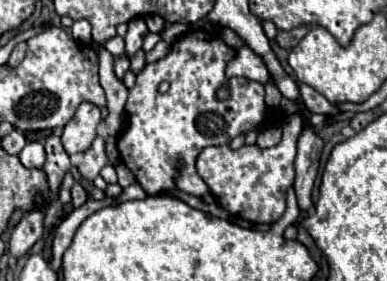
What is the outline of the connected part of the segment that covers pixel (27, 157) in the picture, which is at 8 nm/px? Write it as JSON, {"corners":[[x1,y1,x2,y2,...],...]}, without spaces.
{"corners":[[38,141,28,143,28,145,20,151,18,157,20,157,22,165,28,167,28,169,40,169,40,167,44,165,44,161,46,161,44,147,42,147,42,143,38,143]]}

